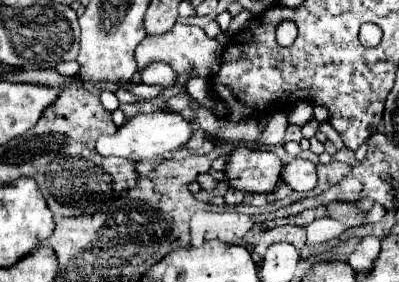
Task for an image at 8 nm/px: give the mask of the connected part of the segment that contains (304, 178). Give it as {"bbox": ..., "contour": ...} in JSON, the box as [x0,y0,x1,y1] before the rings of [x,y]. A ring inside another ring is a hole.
{"bbox":[282,157,316,193],"contour":[[[296,157],[282,169],[282,181],[292,189],[300,193],[308,193],[316,187],[316,165],[312,165],[308,159]]]}

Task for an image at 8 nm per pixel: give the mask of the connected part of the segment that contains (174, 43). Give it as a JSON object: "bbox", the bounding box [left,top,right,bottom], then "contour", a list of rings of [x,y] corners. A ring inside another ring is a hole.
{"bbox":[136,23,222,79],"contour":[[[176,23],[168,33],[164,35],[148,35],[138,47],[136,47],[136,61],[138,61],[138,69],[142,71],[144,67],[148,67],[148,63],[154,61],[164,61],[168,63],[176,73],[188,71],[192,69],[198,77],[202,79],[210,79],[212,71],[216,71],[218,61],[220,61],[220,49],[222,45],[210,37],[206,37],[206,33],[200,27],[194,25],[180,25]]]}

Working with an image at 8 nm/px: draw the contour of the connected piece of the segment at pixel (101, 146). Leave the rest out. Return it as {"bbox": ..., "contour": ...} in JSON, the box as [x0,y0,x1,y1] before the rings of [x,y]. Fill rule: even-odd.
{"bbox":[96,111,190,161],"contour":[[[156,111],[156,113],[140,113],[128,119],[118,127],[114,135],[102,135],[96,141],[96,151],[100,155],[116,155],[130,161],[142,161],[150,157],[160,157],[166,151],[182,149],[190,139],[190,121],[186,121],[180,113],[172,111]]]}

